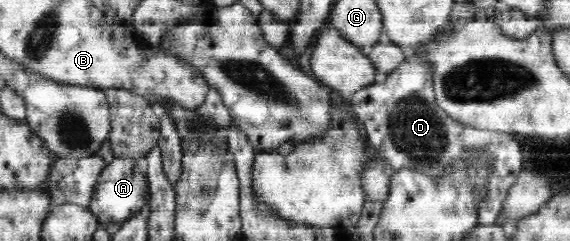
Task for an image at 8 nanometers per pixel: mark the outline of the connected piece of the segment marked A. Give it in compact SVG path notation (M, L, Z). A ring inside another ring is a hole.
M144 158L140 159L114 159L106 169L100 173L98 183L96 183L96 189L94 195L92 195L89 203L89 211L93 214L96 211L96 205L100 209L100 215L104 215L108 221L102 222L102 225L109 223L124 224L128 219L135 217L148 203L150 199L150 189L147 179L148 165Z

